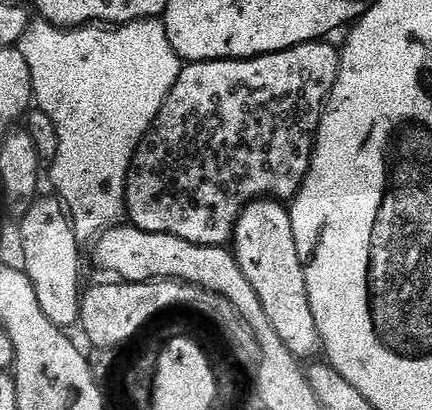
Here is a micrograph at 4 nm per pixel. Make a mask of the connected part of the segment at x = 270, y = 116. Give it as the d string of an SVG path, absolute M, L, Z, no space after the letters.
M320 39L264 57L184 64L131 161L125 191L126 220L141 231L177 235L177 239L198 245L227 247L246 205L260 199L287 203L295 198L311 166L323 108L339 74L340 50L327 44L331 43Z

